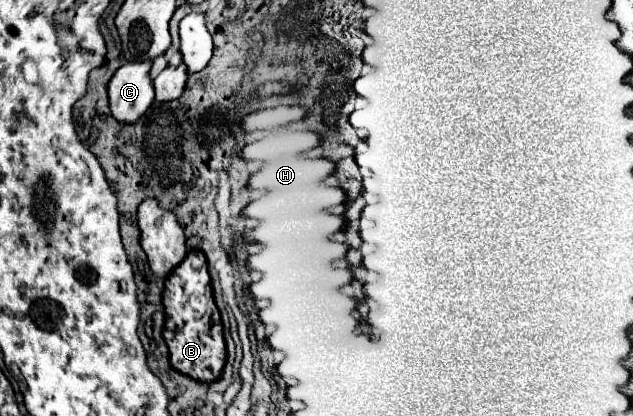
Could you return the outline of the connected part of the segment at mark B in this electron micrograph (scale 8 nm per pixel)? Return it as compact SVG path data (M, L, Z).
M191 249L187 257L173 269L173 273L167 275L163 289L163 305L165 305L163 337L169 347L171 365L197 381L215 381L223 371L227 351L223 341L221 315L213 299L207 259L201 251Z

